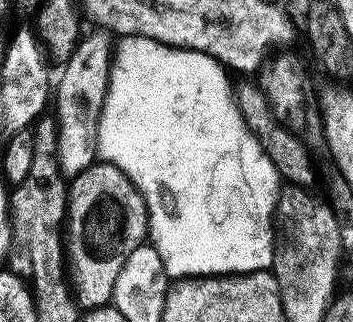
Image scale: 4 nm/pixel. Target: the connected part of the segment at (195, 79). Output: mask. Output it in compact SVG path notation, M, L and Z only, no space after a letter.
M138 35L135 39L129 39L120 47L120 64L116 71L114 71L114 78L111 82L111 94L103 95L101 100L101 107L103 112L99 115L99 143L97 139L97 155L102 162L112 163L115 167L121 168L128 177L131 178L131 184L139 188L139 192L143 195L143 200L147 202L147 226L149 228L149 243L157 249L157 253L161 257L161 261L165 265L169 265L169 271L175 277L197 277L205 275L223 275L226 273L241 273L241 235L251 235L251 227L253 227L253 207L235 207L235 195L243 195L243 187L251 187L251 179L267 179L267 166L270 163L253 163L251 171L243 171L243 175L235 175L235 143L239 143L239 139L229 139L229 122L232 121L232 114L230 112L229 92L233 90L233 84L227 80L228 72L225 70L219 60L214 59L211 55L206 55L200 51L188 51L182 47L170 47L164 43L158 43L155 39L150 39L144 35Z

